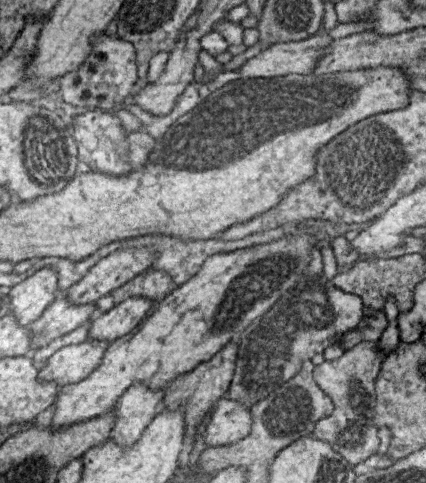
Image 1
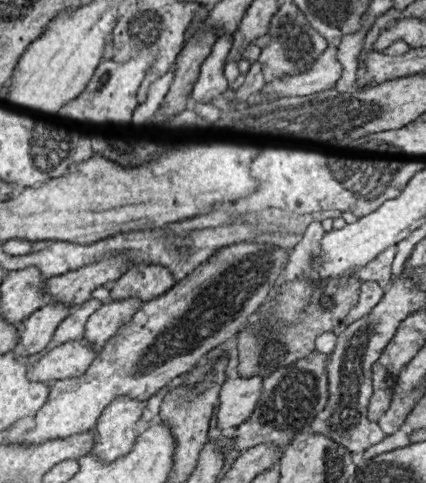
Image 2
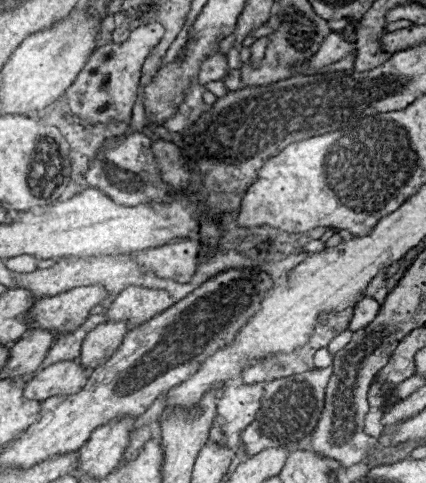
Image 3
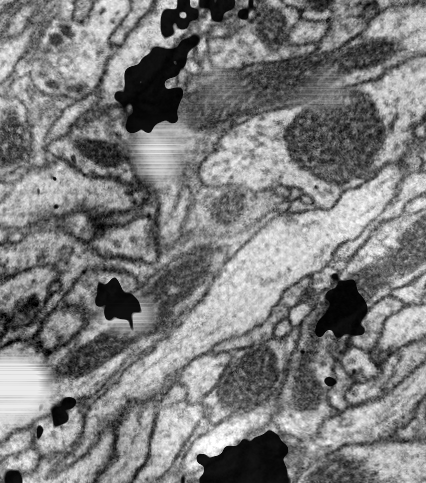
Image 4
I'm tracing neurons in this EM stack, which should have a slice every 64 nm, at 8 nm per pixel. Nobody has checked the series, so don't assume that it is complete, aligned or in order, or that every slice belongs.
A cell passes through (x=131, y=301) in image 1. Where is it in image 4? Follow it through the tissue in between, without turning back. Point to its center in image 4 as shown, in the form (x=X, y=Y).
(x=59, y=326)

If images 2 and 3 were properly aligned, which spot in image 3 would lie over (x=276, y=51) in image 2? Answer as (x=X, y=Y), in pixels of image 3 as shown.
(x=279, y=32)

